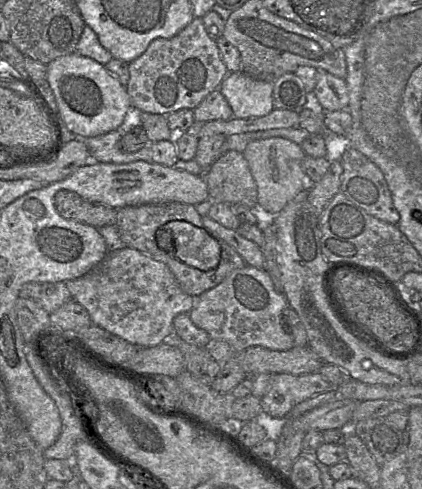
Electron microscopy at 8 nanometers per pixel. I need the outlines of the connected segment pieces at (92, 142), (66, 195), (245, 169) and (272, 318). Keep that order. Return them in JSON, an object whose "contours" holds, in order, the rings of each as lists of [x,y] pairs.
{"contours":[[[[128,110],[123,123],[117,129],[95,137],[77,138],[84,141],[90,152],[86,165],[99,162],[114,164],[125,164],[134,161],[153,162],[151,146],[145,146],[134,153],[126,153],[119,148],[120,139],[131,129],[132,121]]],[[[60,190],[54,197],[54,205],[59,215],[95,228],[115,225],[117,209],[99,202],[89,202],[77,193]]],[[[243,152],[221,154],[203,177],[214,202],[257,208],[257,186]]],[[[249,265],[232,271],[216,287],[194,298],[189,317],[194,325],[205,330],[211,340],[222,340],[239,353],[249,347],[287,351],[294,347],[294,340],[287,322],[283,324],[284,310],[288,303],[278,292],[270,275],[262,268]]]]}

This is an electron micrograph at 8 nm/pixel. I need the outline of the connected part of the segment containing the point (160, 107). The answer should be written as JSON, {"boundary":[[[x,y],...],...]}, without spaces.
{"boundary":[[[202,18],[194,19],[178,34],[171,38],[157,38],[153,40],[146,51],[128,64],[129,81],[126,90],[133,106],[140,111],[168,115],[180,109],[194,110],[204,98],[220,86],[229,70],[221,57],[215,40],[207,33]]]}

